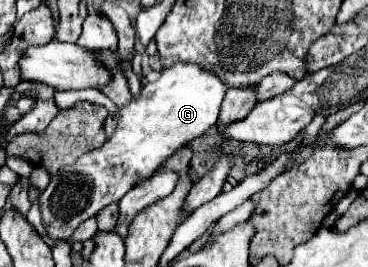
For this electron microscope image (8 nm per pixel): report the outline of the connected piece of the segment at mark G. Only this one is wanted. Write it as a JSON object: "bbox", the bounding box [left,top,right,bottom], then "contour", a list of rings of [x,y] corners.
{"bbox":[40,63,228,239],"contour":[[[178,63],[164,69],[156,83],[144,83],[140,97],[136,101],[132,99],[130,105],[120,111],[96,89],[54,91],[54,101],[60,109],[70,109],[78,101],[90,101],[104,105],[110,113],[118,113],[120,123],[102,147],[82,155],[74,165],[62,167],[44,189],[40,201],[48,237],[70,239],[74,229],[86,221],[86,217],[94,217],[106,205],[118,203],[138,179],[150,177],[176,149],[214,127],[226,91],[228,85],[212,69],[194,63]]]}

